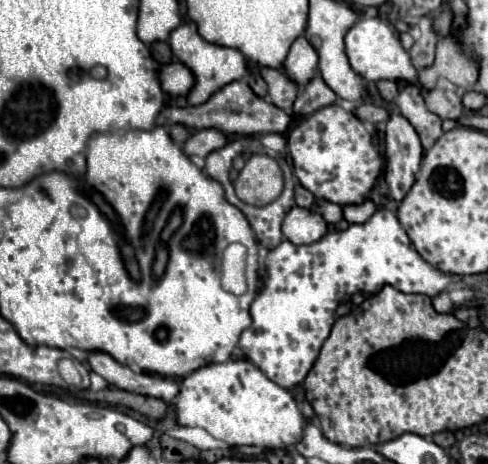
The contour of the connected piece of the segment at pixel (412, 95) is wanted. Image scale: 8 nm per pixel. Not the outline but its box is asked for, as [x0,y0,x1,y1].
[395,84,444,150]

